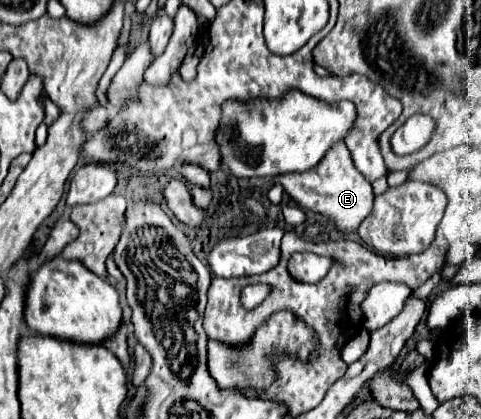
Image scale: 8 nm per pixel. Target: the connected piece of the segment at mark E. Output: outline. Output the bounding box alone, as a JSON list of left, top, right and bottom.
[277,142,373,234]

